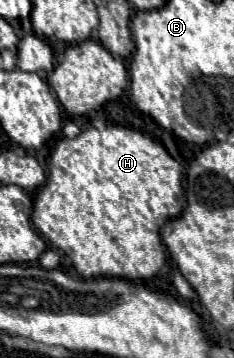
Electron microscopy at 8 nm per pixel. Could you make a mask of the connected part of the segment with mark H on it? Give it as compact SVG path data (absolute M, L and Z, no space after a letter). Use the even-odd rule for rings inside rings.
M111 123L104 127L105 130L89 127L75 138L62 138L57 142L49 162L49 178L37 194L31 220L47 240L73 260L73 266L83 278L151 278L165 262L165 246L159 230L167 220L171 220L171 216L179 216L183 208L183 168L175 158L171 158L161 142L155 142L147 134Z

